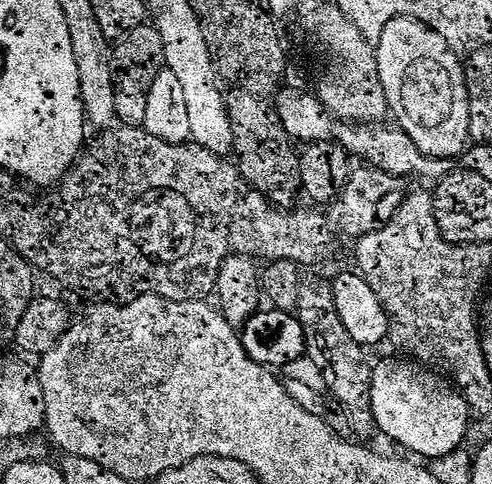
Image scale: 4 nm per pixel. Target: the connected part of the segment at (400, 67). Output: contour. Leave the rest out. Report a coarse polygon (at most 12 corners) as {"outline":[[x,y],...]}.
{"outline":[[393,19],[375,49],[390,116],[427,157],[471,141],[460,54]]}

